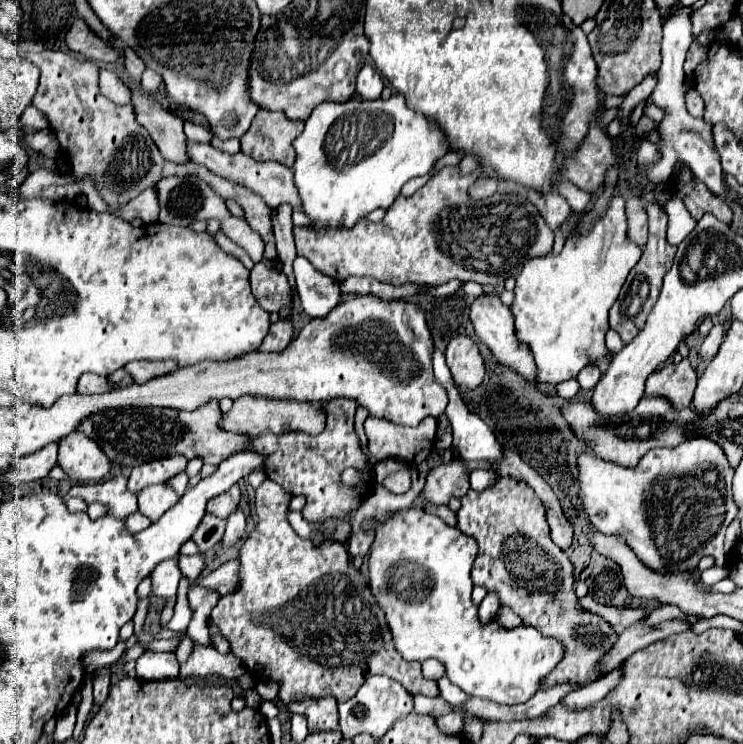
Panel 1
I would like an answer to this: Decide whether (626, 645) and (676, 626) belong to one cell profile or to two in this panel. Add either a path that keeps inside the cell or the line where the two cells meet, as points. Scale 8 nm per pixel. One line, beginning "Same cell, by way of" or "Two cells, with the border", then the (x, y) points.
Same cell, by way of (657, 634)

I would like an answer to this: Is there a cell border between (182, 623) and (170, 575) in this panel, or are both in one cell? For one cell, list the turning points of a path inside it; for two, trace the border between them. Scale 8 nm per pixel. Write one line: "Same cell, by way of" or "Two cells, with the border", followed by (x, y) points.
Two cells, with the border (167, 626), (174, 615), (174, 607), (176, 605), (177, 599), (177, 589), (182, 577)

